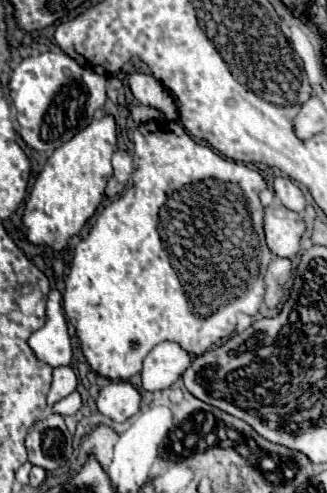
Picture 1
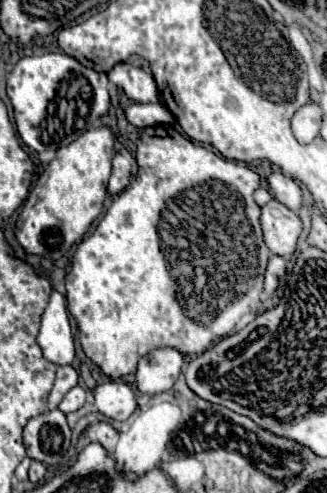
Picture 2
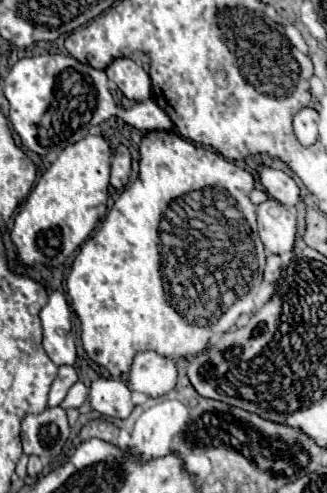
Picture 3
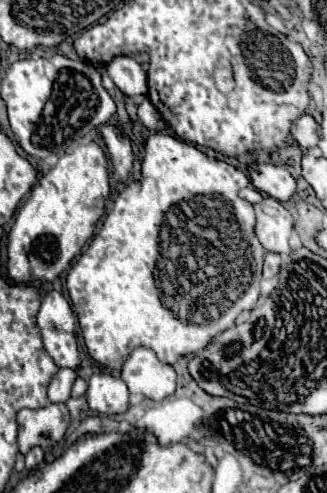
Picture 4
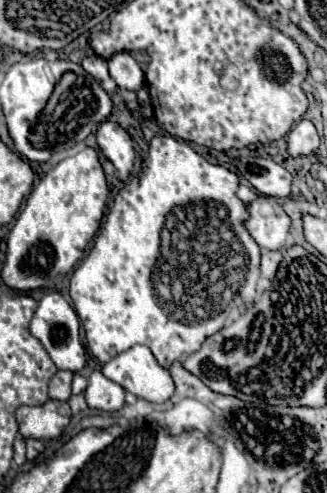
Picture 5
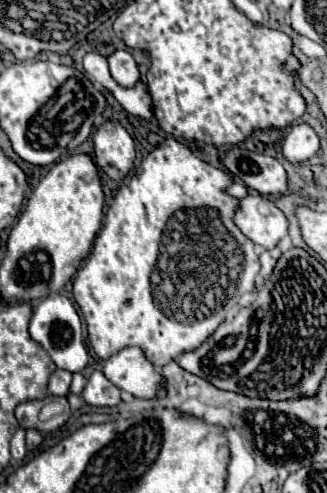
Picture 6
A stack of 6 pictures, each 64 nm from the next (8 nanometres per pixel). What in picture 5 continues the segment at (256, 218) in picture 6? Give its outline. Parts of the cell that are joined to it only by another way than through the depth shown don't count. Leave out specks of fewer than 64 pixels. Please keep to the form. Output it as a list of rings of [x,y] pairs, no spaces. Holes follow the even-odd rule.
[[[258,196],[254,202],[246,204],[246,210],[248,220],[244,220],[244,228],[256,244],[266,250],[280,250],[290,230],[290,218],[280,202],[276,198]]]

